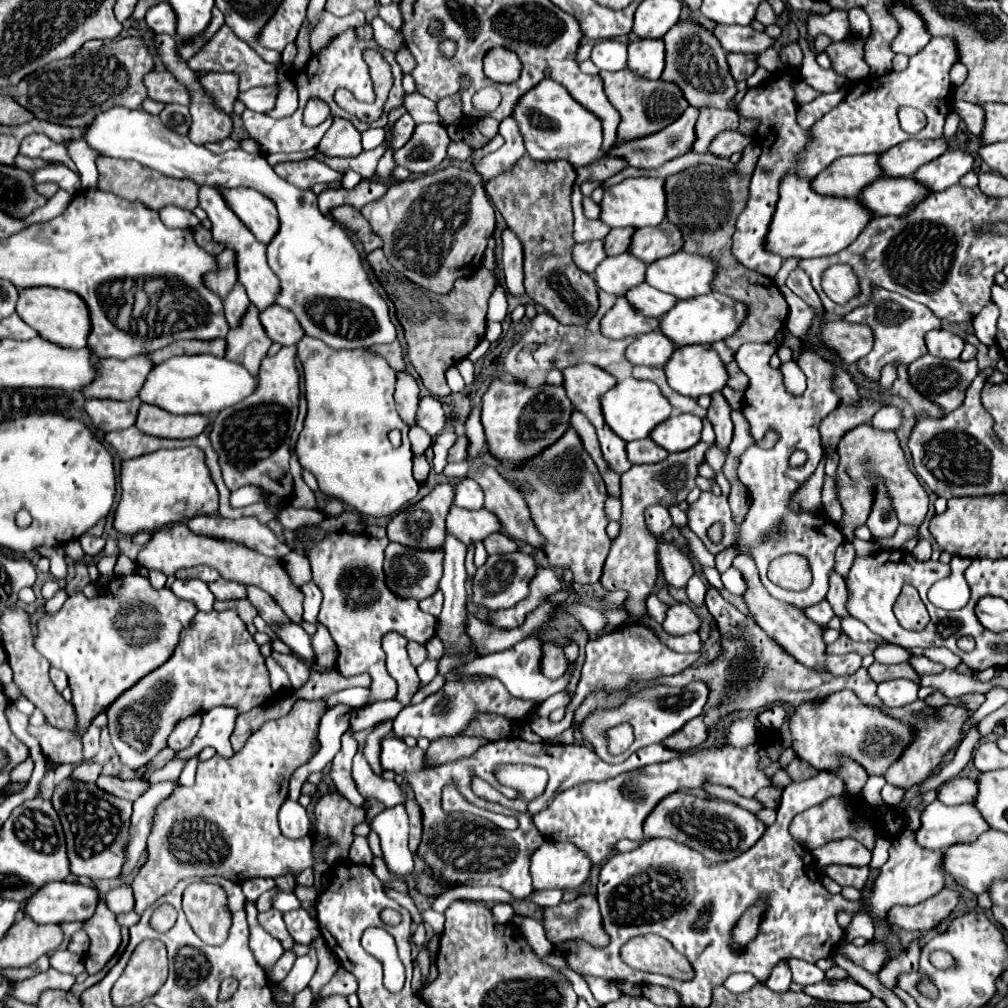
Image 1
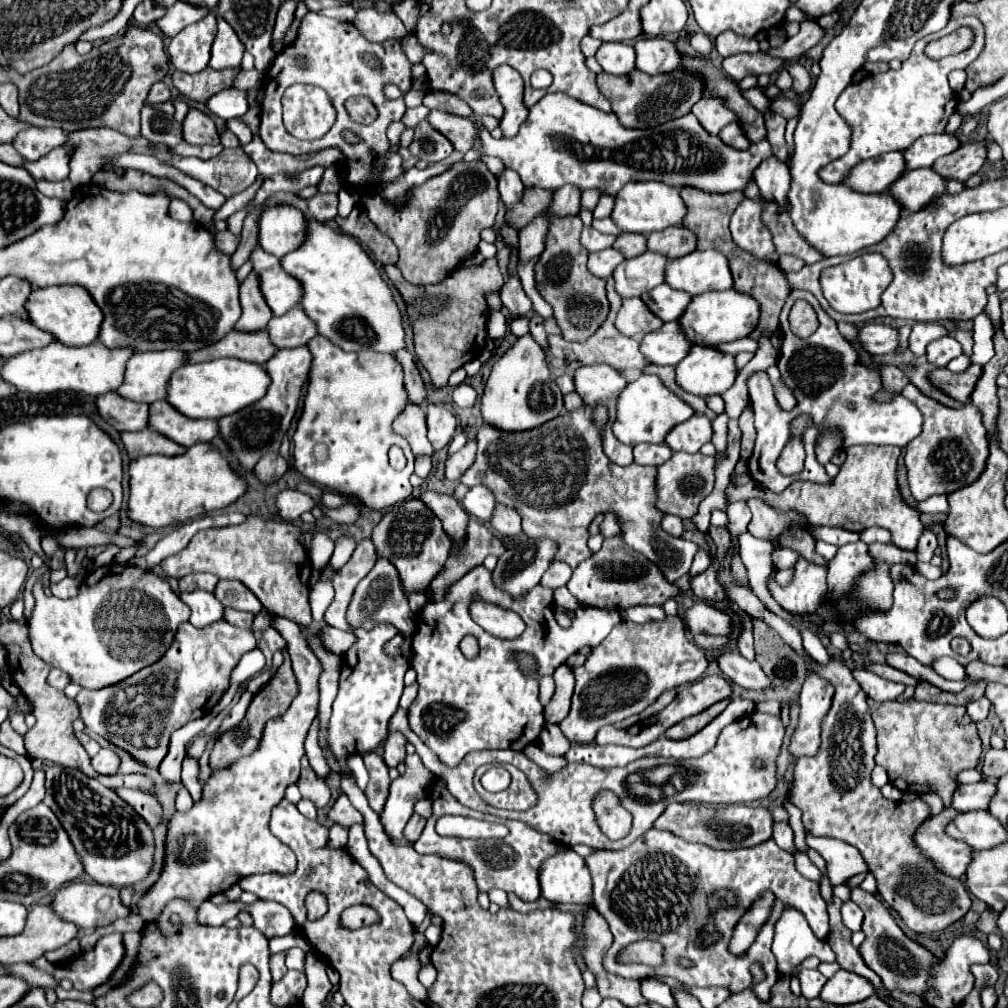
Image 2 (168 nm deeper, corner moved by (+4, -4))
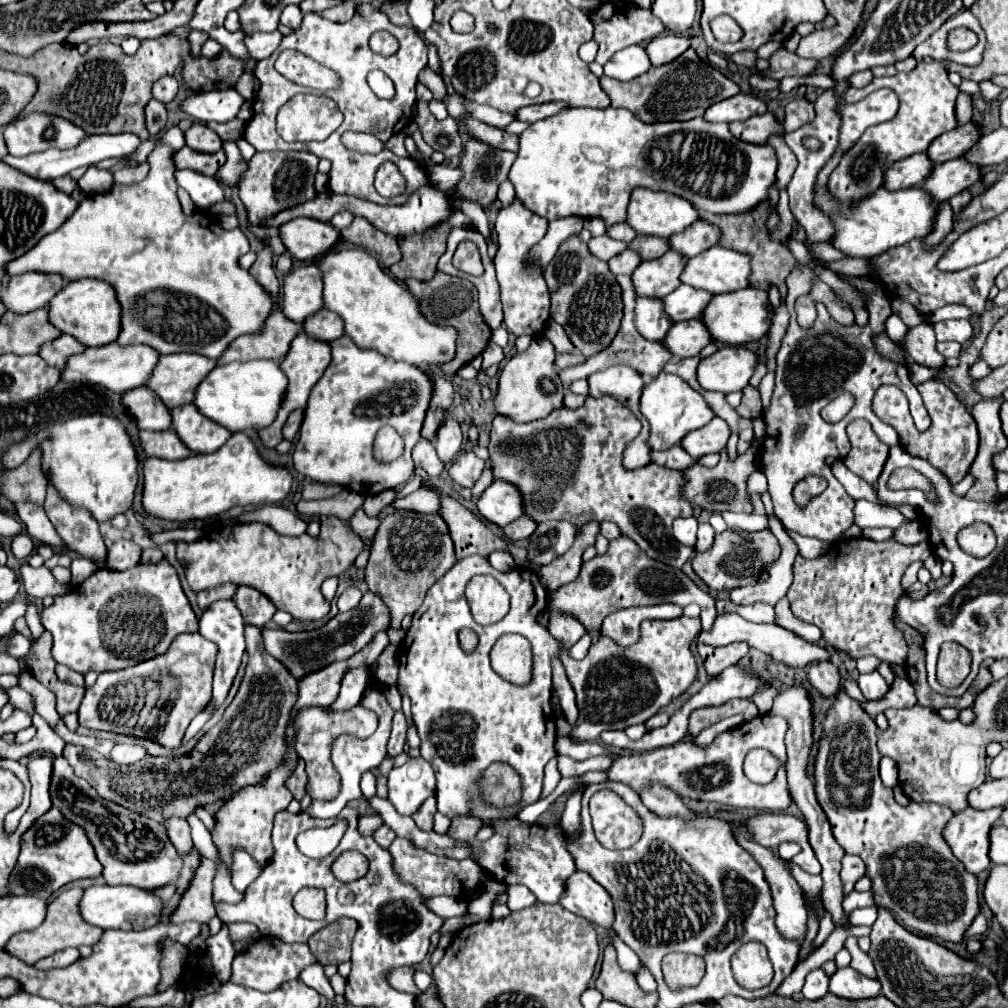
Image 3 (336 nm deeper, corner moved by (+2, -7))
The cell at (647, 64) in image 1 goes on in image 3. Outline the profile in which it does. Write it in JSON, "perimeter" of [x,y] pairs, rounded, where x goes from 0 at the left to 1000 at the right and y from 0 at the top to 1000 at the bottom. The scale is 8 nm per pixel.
{"perimeter":[[[661,32],[661,34],[645,40],[643,46],[641,46],[641,52],[643,52],[645,62],[649,65],[657,65],[657,63],[663,63],[663,62],[671,60],[683,48],[685,48],[685,40],[681,36]]]}

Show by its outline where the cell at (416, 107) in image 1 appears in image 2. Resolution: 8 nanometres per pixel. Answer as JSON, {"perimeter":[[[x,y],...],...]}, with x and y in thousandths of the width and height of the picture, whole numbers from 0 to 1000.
{"perimeter":[[[427,110],[425,122],[433,130],[437,130],[440,136],[444,136],[444,140],[456,152],[462,152],[474,136],[474,128],[470,126],[470,116],[460,118],[460,116],[440,112],[440,110]]]}

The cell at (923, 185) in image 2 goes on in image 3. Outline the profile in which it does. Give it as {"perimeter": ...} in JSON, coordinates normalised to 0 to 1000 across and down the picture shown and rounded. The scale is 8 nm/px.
{"perimeter":[[[948,157],[948,159],[929,163],[925,173],[915,183],[915,187],[921,192],[925,192],[925,196],[933,202],[952,192],[954,188],[960,188],[964,183],[972,179],[974,179],[972,165],[960,161],[958,157]]]}

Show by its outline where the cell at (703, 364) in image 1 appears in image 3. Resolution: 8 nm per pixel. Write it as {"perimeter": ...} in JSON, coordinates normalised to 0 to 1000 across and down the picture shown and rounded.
{"perimeter":[[[716,343],[692,363],[692,379],[718,391],[738,387],[752,363],[752,351],[738,343]]]}

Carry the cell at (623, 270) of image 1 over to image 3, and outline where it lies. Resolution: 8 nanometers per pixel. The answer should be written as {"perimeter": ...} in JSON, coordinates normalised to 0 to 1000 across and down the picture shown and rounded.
{"perimeter":[[[665,248],[665,250],[661,250],[661,254],[655,254],[651,258],[637,260],[631,266],[631,270],[627,272],[631,290],[635,294],[647,294],[647,296],[663,294],[677,282],[675,272],[677,272],[681,260],[683,260],[683,256],[679,256],[671,248]]]}

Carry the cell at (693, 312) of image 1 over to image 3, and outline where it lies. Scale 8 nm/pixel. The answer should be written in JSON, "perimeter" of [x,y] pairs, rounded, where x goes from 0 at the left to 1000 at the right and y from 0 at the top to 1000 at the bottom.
{"perimeter":[[[742,284],[738,288],[728,288],[724,292],[712,292],[700,304],[696,317],[700,319],[704,331],[710,339],[728,341],[728,343],[736,343],[740,339],[750,339],[766,323],[766,304],[762,300],[762,290]]]}

